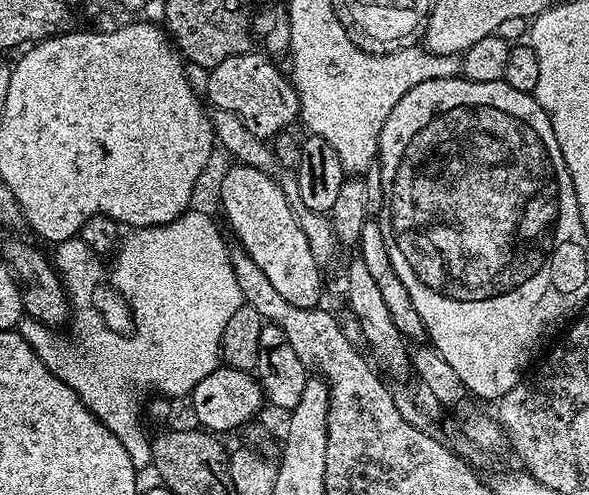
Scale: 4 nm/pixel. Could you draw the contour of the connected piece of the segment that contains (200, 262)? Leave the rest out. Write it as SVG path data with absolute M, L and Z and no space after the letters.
M187 210L172 222L155 228L133 229L130 237L119 243L110 272L98 261L101 260L99 253L91 250L81 238L61 241L52 260L70 300L72 319L68 326L73 333L78 333L78 339L70 344L55 341L40 326L25 333L26 341L34 347L44 366L48 366L60 382L76 390L84 406L120 438L120 446L128 450L128 458L132 458L134 467L139 470L147 467L151 457L148 434L146 436L142 429L144 416L141 411L138 413L138 392L169 398L189 397L200 378L208 378L212 370L219 368L224 325L244 303L230 265L228 244L222 241L208 213L194 211Z

